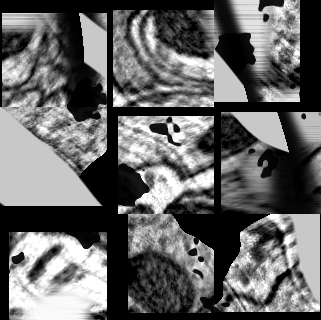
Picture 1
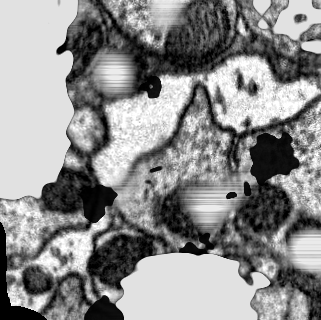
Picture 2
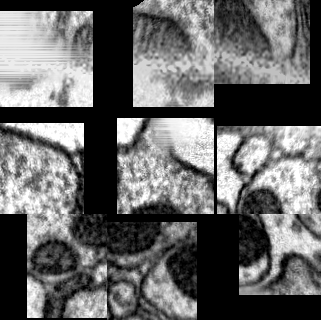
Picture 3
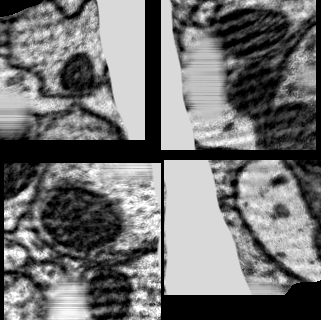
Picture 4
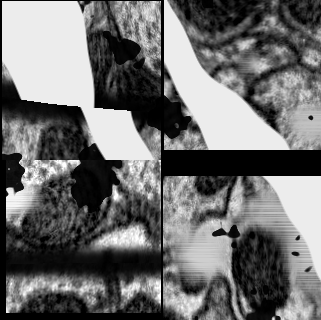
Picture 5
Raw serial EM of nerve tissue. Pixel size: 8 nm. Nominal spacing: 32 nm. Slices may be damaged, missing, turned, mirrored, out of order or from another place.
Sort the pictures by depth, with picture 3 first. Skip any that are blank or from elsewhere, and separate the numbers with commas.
3, 2, 5, 1, 4

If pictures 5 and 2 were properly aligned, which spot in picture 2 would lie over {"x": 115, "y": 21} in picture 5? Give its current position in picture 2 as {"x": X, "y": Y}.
{"x": 109, "y": 9}

